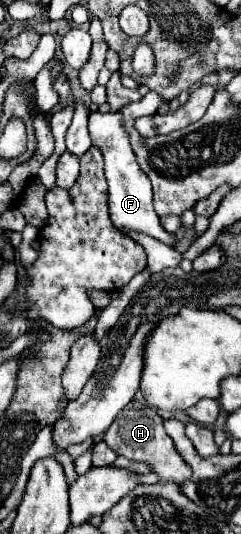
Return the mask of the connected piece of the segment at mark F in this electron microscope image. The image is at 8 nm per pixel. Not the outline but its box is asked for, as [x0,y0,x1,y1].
[89,113,175,245]

